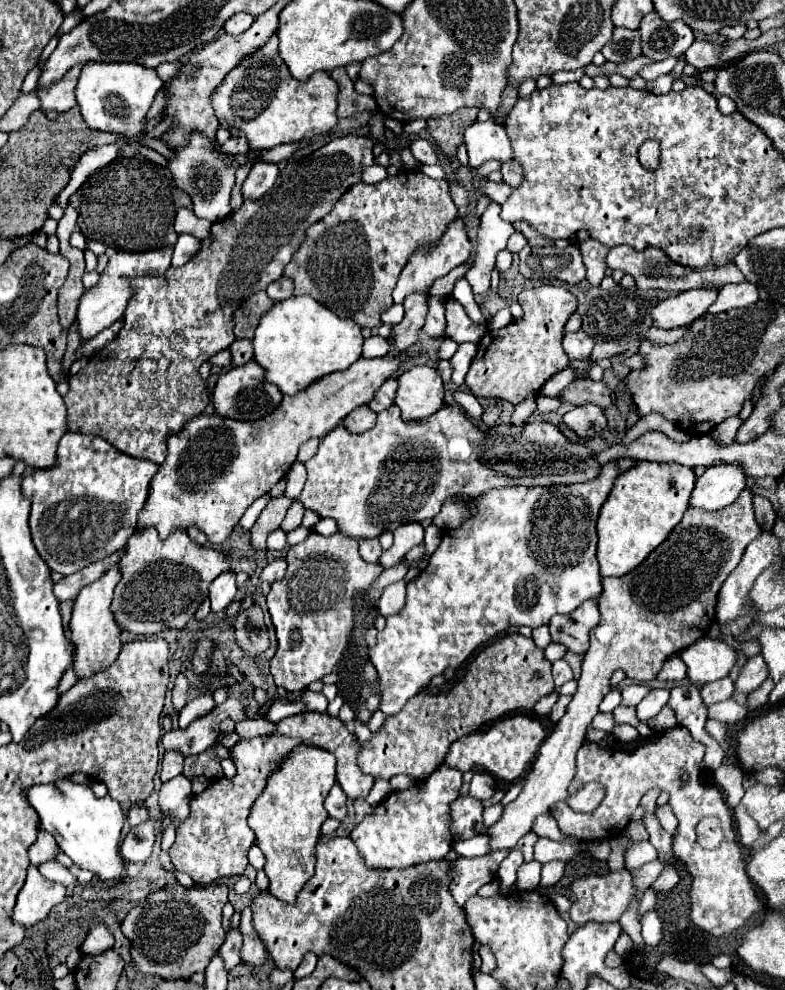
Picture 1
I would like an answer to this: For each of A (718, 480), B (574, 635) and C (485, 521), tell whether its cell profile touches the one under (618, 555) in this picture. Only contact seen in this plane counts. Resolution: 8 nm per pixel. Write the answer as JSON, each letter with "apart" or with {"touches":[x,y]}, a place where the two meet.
{"A":{"touches":[691,492]},"B":"apart","C":{"touches":[596,525]}}

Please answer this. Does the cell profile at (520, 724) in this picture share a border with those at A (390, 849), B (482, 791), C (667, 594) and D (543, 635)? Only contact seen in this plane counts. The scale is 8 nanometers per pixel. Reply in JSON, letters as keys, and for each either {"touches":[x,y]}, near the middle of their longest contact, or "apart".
{"A":{"touches":[453,767]},"B":{"touches":[486,772]},"C":{"touches":[536,754]},"D":"apart"}

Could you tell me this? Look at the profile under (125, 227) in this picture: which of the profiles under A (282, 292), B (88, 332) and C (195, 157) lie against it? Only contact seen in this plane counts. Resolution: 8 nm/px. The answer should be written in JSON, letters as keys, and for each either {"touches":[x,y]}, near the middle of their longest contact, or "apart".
{"A":"apart","B":{"touches":[140,251]},"C":{"touches":[180,186]}}

